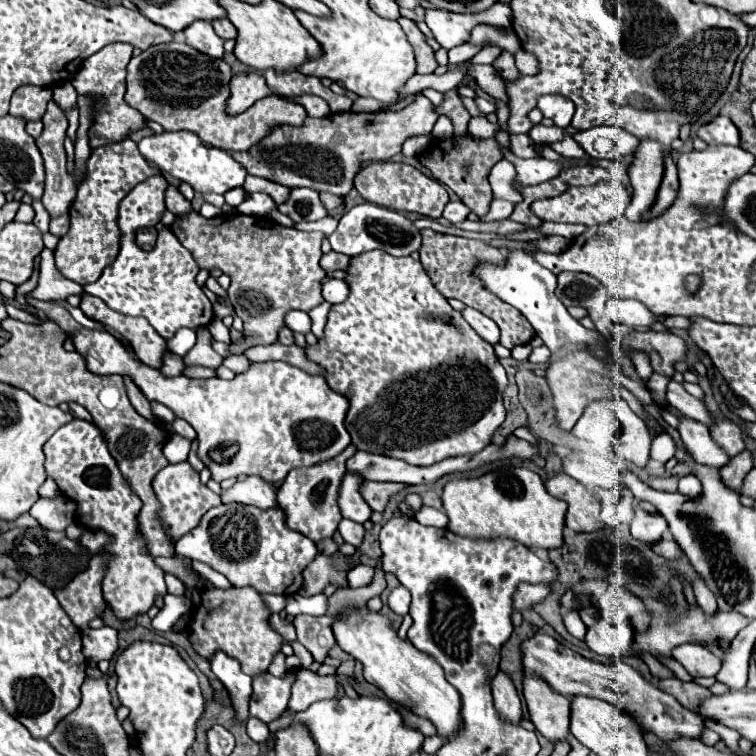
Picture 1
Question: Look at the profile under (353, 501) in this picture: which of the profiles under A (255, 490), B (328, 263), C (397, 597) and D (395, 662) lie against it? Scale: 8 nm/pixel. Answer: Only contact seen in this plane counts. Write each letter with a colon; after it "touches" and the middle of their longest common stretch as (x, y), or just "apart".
A: apart
B: apart
C: apart
D: apart

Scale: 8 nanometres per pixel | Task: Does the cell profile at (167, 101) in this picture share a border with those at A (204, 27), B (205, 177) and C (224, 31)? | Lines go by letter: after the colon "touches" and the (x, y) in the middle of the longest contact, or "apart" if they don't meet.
A: touches (199, 50)
B: touches (188, 131)
C: apart

